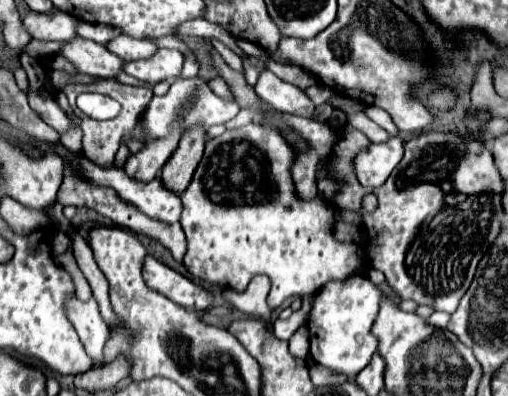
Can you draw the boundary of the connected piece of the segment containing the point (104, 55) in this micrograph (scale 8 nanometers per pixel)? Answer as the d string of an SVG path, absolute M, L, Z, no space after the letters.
M75 37L65 47L61 47L61 55L65 55L81 73L103 79L115 79L119 73L123 73L127 63L125 59L113 55L107 47L83 37Z

